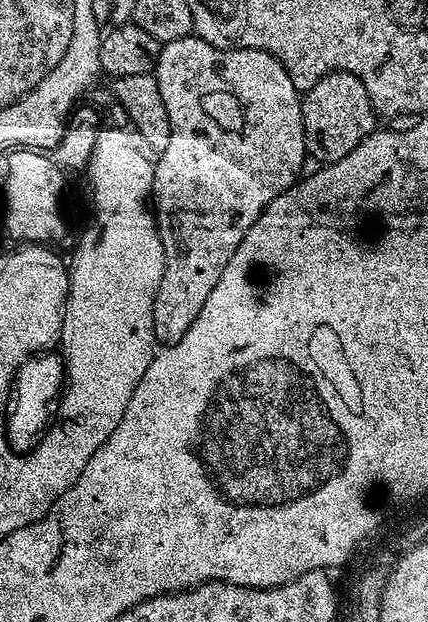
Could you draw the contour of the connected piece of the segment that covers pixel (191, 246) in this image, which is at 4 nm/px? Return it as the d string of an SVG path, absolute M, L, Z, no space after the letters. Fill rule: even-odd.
M193 34L186 38L178 38L174 42L163 45L160 57L154 69L154 75L158 82L158 94L162 94L162 102L166 102L166 114L170 116L170 143L166 150L155 157L152 169L151 195L154 197L154 219L160 230L160 241L164 247L164 273L162 282L154 294L154 306L152 307L152 329L156 335L156 344L167 346L182 342L186 330L194 326L194 318L202 314L202 306L206 306L206 298L210 298L210 290L222 278L222 270L226 270L226 262L234 258L234 250L246 238L246 230L258 222L262 210L278 198L278 194L285 192L290 185L301 179L299 170L306 153L304 146L304 123L302 122L302 93L290 82L290 74L278 62L276 56L271 56L266 50L250 50L249 48L215 48L210 42L200 39Z

